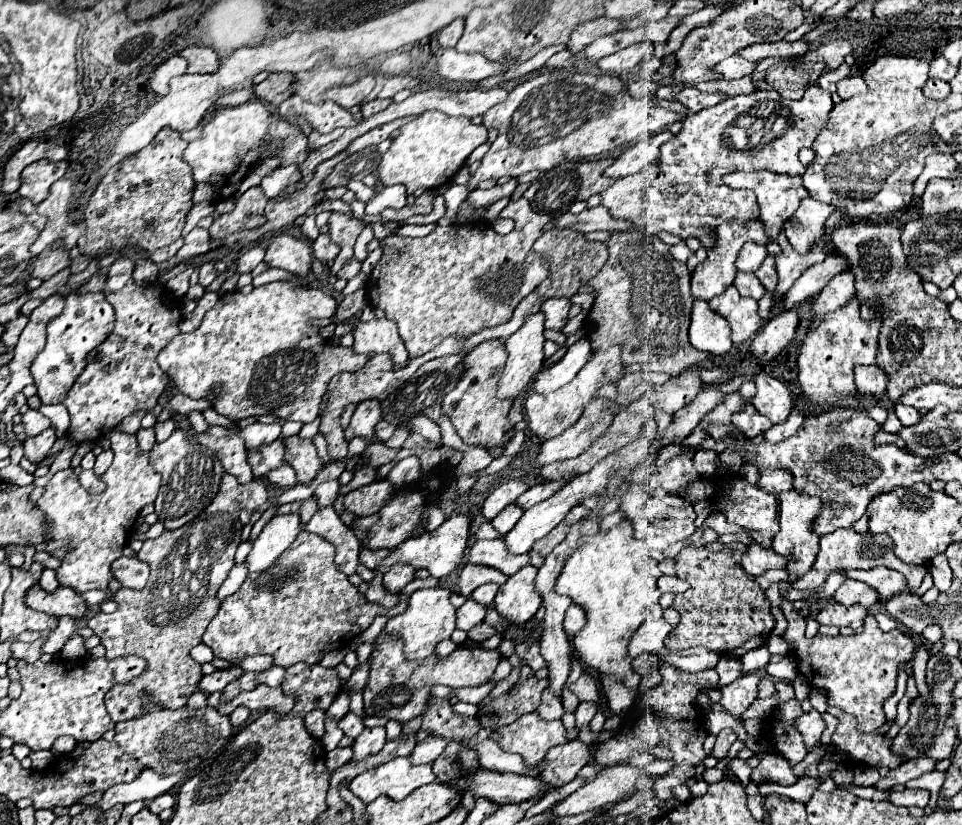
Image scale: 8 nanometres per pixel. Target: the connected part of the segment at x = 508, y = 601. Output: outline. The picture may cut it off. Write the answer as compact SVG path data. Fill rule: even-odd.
M532 565L522 567L518 573L508 577L504 585L500 585L500 591L494 599L494 609L504 619L522 625L536 615L538 607L542 605L542 597L534 589L536 571L538 569Z

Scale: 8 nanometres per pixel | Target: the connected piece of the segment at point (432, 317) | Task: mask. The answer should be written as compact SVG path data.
M524 197L512 201L502 211L502 217L510 217L516 223L516 227L508 235L500 235L488 223L480 221L476 225L438 225L436 231L420 239L388 235L382 241L384 253L370 275L370 285L367 285L368 299L372 307L384 309L386 317L398 323L398 333L404 339L410 357L424 355L450 335L468 337L480 329L496 327L508 321L516 305L548 277L548 263L544 255L536 255L532 245L544 233L544 225L550 221L550 217L534 213Z

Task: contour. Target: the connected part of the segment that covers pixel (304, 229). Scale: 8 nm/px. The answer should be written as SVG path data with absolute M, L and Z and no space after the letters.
M308 215L308 217L306 217L306 221L304 221L304 223L302 223L302 227L300 227L300 233L310 241L314 241L316 237L320 235L320 231L318 231L318 227L316 227L314 219L316 219L316 215Z

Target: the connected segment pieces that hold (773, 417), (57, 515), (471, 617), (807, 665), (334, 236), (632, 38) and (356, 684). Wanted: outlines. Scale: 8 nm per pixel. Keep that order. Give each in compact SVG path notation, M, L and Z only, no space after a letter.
M758 373L754 383L758 389L752 399L756 411L768 417L772 423L782 423L794 407L794 399L786 389L786 385L766 373Z
M110 431L105 435L112 441L114 461L110 469L102 475L102 481L108 489L100 495L90 495L74 475L74 469L68 467L58 471L46 485L44 495L38 499L38 507L46 513L48 521L48 539L70 537L70 553L62 559L62 567L56 571L62 587L72 587L78 593L100 589L108 591L108 581L112 579L110 565L122 555L122 549L128 543L128 535L138 519L138 513L144 505L154 503L160 487L160 475L152 469L148 455L138 455L138 443L134 435Z
M468 599L462 607L456 609L456 627L462 629L462 631L470 631L474 625L482 623L484 617L486 617L486 607L476 603L474 599Z
M772 585L768 591L765 591L765 595L768 595L772 605L782 607L786 615L788 629L784 631L782 639L788 643L788 655L796 657L798 671L806 677L806 681L812 687L826 693L828 705L834 705L842 709L844 713L856 717L858 721L856 727L860 727L860 731L876 731L878 727L882 727L886 723L882 705L888 697L894 695L900 665L910 663L914 655L914 649L916 649L914 641L900 629L892 629L884 633L872 615L864 619L862 633L856 633L850 637L816 635L812 639L806 639L804 619L796 615L796 611L792 609L792 603L786 603L780 597L778 588L778 585Z
M332 213L328 219L328 235L334 243L338 243L342 247L342 251L346 254L338 254L336 261L329 269L332 276L336 276L338 271L342 269L346 259L353 257L353 248L358 235L362 233L364 221L356 219L352 213Z
M620 29L616 31L618 33L618 45L616 45L616 51L628 47L628 45L634 45L638 41L642 41L642 35L640 35L640 29L634 29L634 31L628 31L628 29Z
M370 659L364 665L358 665L352 671L352 677L346 681L346 693L362 691L366 687L366 683L368 683L368 663L370 663Z

